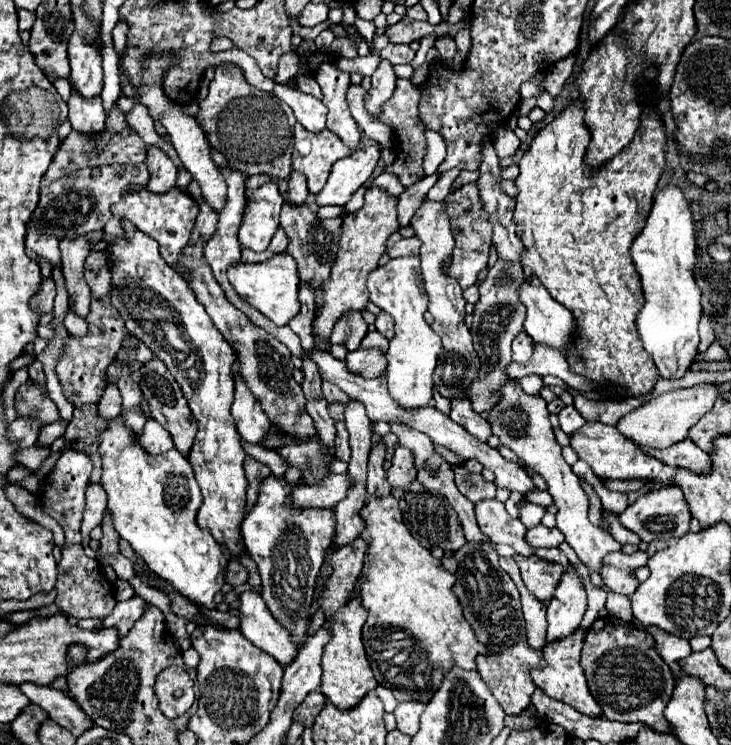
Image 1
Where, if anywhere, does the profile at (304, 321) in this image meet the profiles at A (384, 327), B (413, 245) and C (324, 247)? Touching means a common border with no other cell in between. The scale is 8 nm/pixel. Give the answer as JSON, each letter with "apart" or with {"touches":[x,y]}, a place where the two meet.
{"A":"apart","B":"apart","C":{"touches":[312,292]}}

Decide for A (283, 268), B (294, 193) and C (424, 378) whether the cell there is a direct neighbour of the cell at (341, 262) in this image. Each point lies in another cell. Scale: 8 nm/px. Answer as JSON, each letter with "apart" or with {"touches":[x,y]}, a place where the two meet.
{"A":"apart","B":"apart","C":{"touches":[367,282]}}

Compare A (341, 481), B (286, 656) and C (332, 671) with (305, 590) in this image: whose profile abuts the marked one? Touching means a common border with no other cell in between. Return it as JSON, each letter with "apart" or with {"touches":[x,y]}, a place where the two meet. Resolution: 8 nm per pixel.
{"A":{"touches":[307,507]},"B":{"touches":[278,622]},"C":{"touches":[324,552]}}

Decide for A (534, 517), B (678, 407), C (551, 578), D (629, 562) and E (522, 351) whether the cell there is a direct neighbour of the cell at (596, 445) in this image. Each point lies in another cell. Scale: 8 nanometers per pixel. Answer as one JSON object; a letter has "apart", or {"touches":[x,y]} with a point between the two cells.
{"A":"apart","B":{"touches":[626,436]},"C":"apart","D":"apart","E":"apart"}

